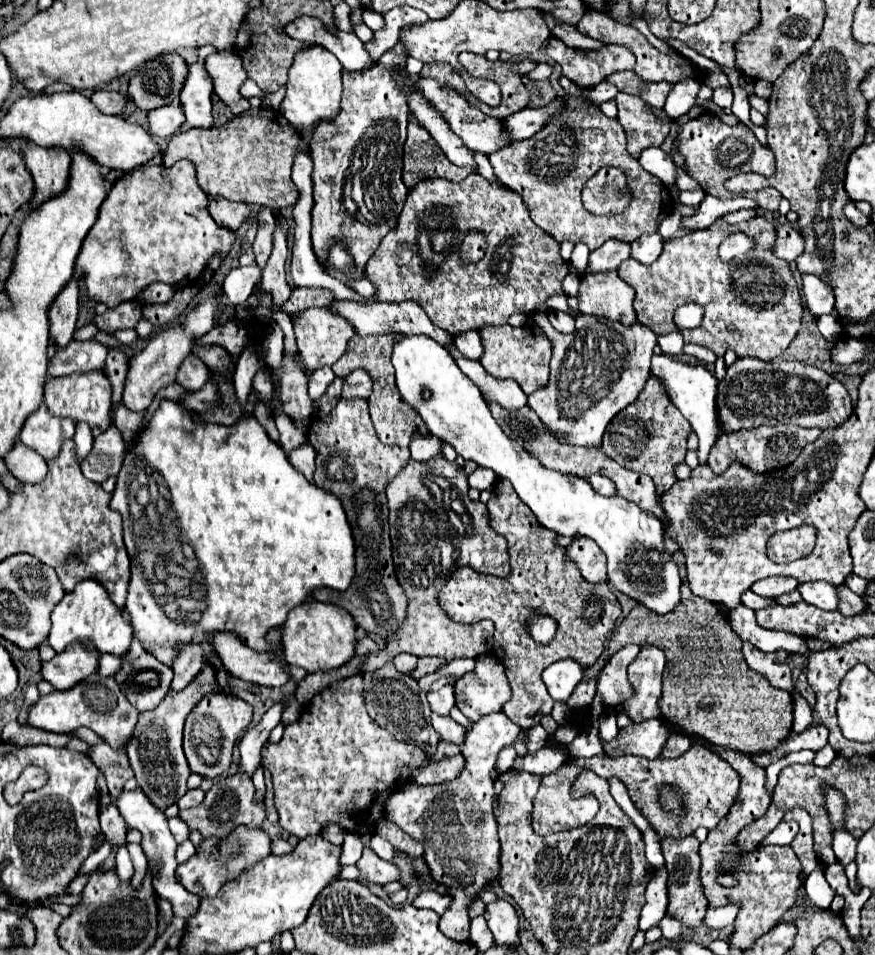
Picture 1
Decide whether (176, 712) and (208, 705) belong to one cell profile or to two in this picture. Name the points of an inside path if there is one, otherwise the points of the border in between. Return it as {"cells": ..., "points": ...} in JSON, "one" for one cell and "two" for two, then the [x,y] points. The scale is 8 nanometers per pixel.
{"cells":"two","points":[[192,773],[182,745],[185,720],[189,712],[191,712],[203,696],[220,691]]}

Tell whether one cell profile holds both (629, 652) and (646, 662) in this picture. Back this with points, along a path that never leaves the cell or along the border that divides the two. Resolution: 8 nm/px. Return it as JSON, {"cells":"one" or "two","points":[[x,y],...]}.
{"cells":"two","points":[[619,710],[620,705],[625,700],[628,700],[629,694],[632,693],[632,686],[627,680],[627,672],[631,662],[637,659],[641,647]]}

